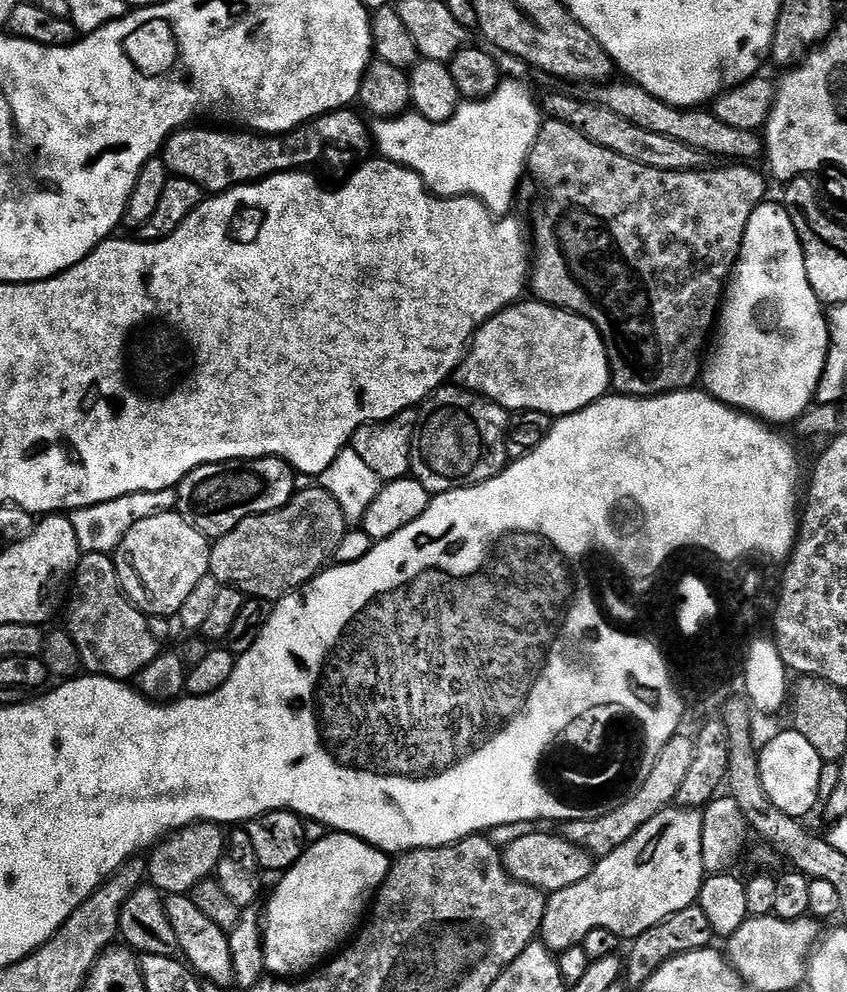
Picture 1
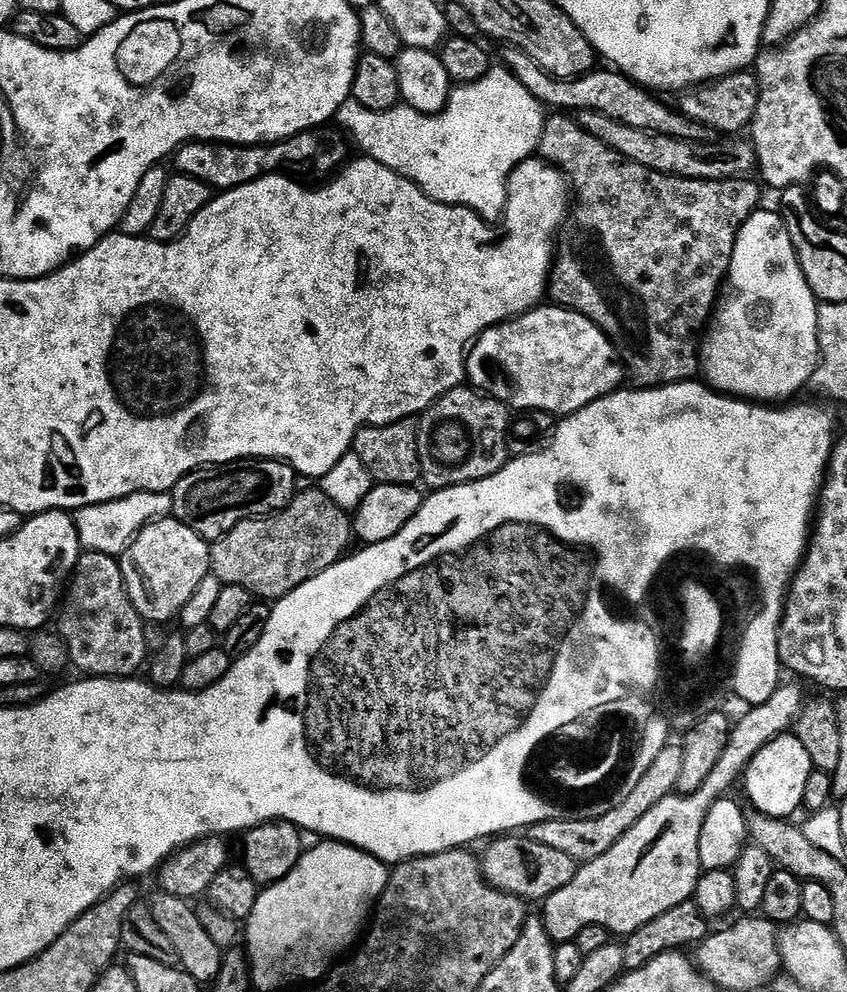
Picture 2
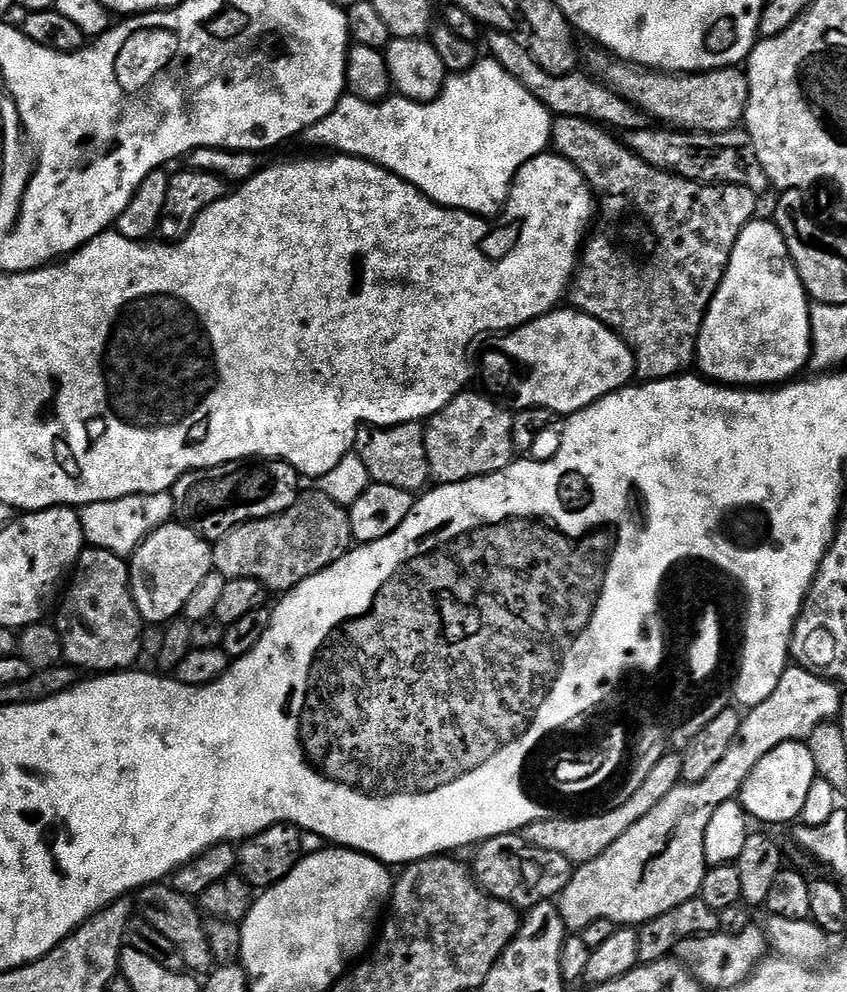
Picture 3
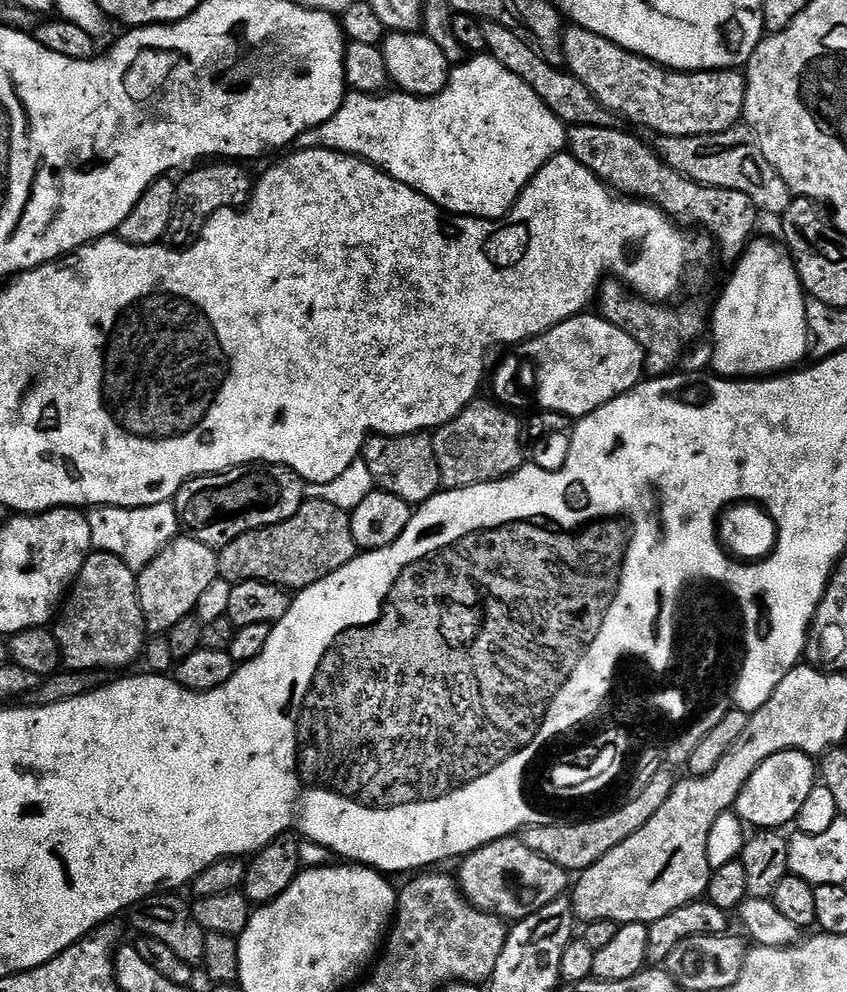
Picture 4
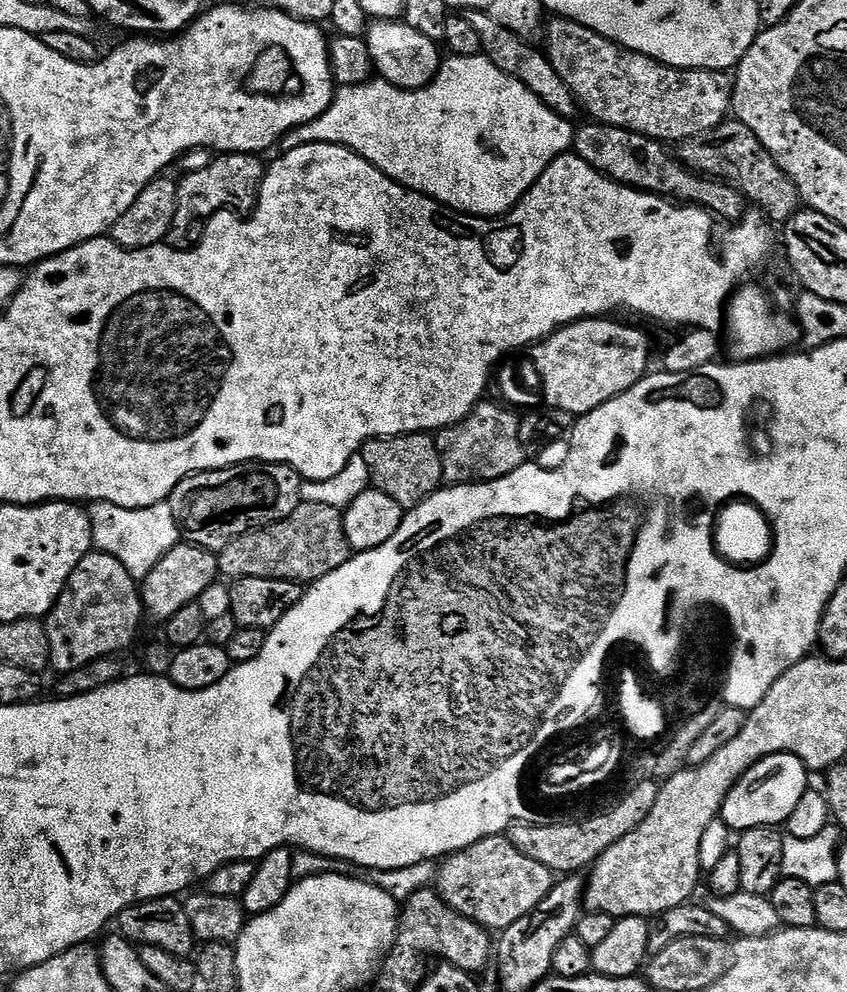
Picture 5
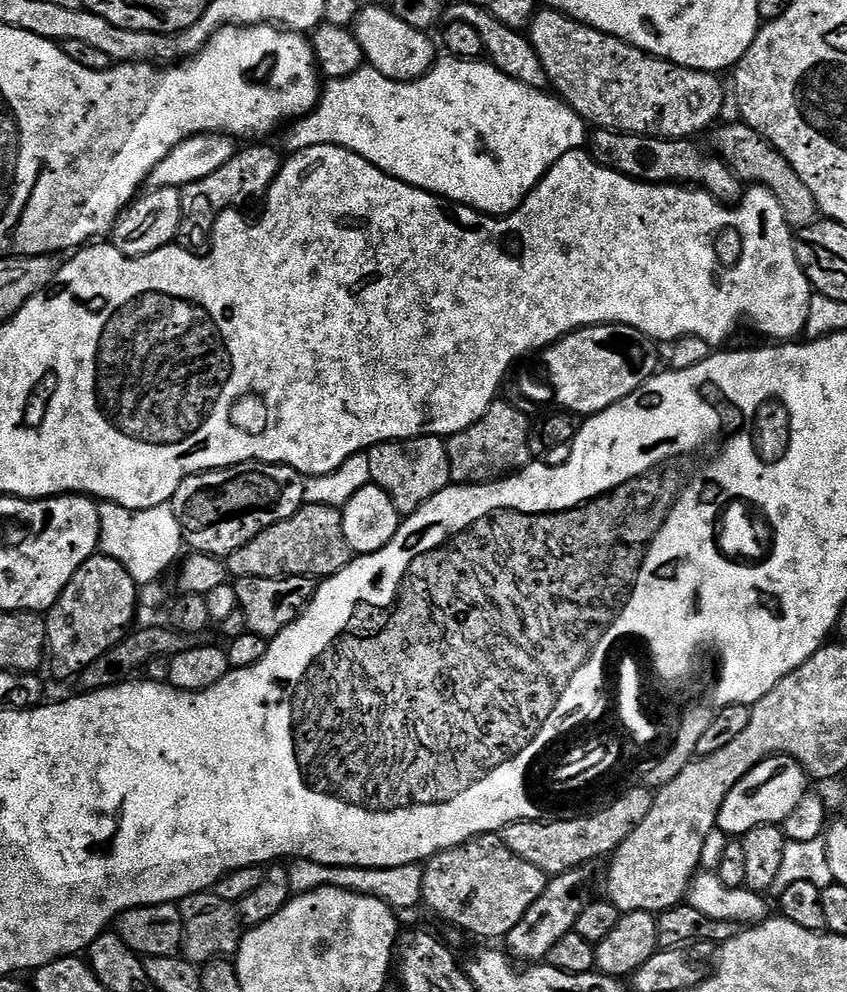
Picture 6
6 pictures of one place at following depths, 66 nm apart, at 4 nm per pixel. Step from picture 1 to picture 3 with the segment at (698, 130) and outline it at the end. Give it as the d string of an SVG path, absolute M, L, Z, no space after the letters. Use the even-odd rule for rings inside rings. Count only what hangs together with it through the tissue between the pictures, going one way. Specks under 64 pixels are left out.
M495 30L487 33L486 42L487 38L487 55L491 59L497 60L502 66L502 70L506 70L506 74L510 74L510 78L518 78L518 82L522 82L522 86L526 86L526 90L530 90L530 94L534 94L534 98L538 98L538 102L542 102L542 106L546 106L553 117L582 118L589 120L591 124L607 126L617 133L621 132L620 134L649 127L650 117L646 113L635 108L631 102L622 98L614 90L610 90L608 85L597 79L595 75L577 70L565 76L555 76L542 70L542 66L538 66L538 62L534 62L528 45L524 43L523 39L513 36L510 32Z

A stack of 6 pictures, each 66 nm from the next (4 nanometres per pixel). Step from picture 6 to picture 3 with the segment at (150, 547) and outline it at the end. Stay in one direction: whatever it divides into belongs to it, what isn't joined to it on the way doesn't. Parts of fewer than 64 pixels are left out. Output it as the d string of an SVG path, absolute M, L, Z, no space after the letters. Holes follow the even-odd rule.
M167 491L153 496L127 496L110 502L85 504L79 513L84 539L91 547L110 550L116 556L128 558L153 532L176 516L176 503L171 491Z

